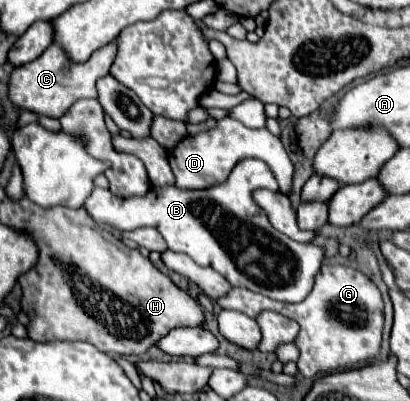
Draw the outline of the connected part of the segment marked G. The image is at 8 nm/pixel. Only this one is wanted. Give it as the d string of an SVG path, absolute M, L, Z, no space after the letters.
M322 266L316 274L312 292L306 296L306 300L296 304L276 302L246 288L232 288L216 302L226 310L238 310L250 318L256 318L258 312L272 310L296 320L300 324L300 334L296 338L296 346L300 350L298 370L304 378L360 368L374 362L380 354L384 324L380 290L362 272L350 266Z

